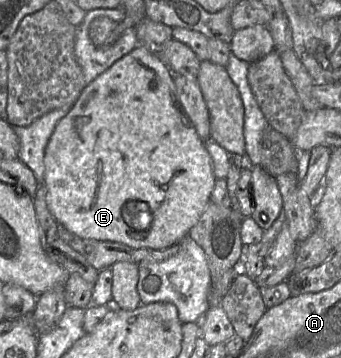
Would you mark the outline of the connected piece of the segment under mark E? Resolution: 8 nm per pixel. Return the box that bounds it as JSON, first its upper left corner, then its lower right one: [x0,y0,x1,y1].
[43,45,215,249]

